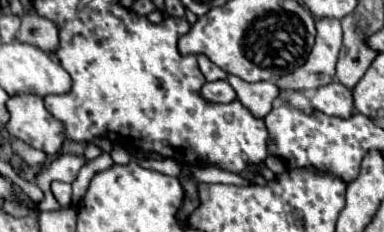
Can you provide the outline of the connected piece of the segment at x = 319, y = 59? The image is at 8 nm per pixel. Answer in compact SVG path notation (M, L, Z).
M317 20L317 40L307 62L293 74L277 80L281 90L315 90L325 86L335 76L335 64L341 50L341 24L339 20Z

